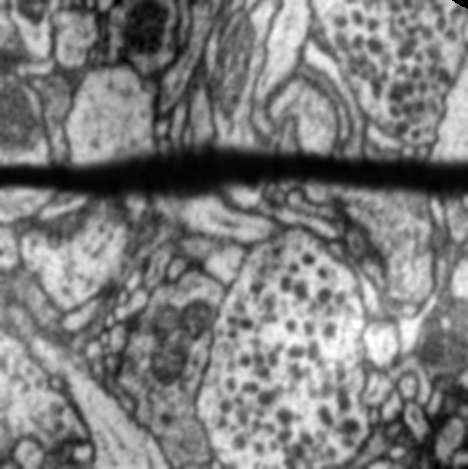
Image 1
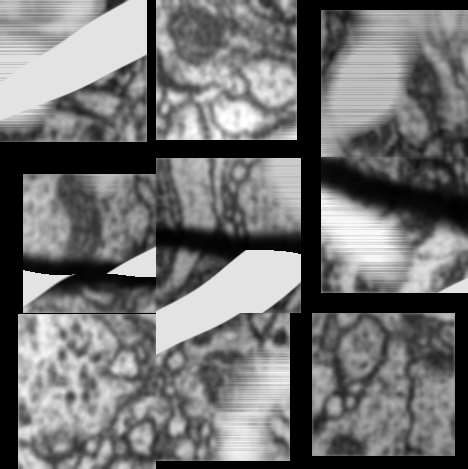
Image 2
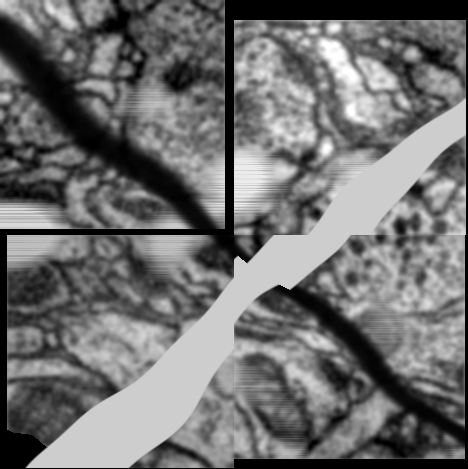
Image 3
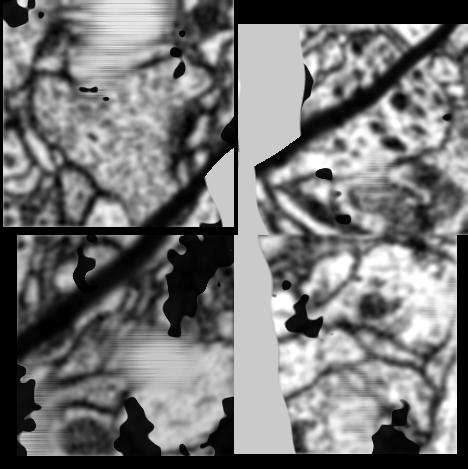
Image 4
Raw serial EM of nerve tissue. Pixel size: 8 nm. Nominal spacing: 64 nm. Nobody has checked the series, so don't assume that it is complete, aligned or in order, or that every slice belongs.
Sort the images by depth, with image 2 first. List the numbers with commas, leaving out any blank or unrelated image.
2, 3, 4, 1

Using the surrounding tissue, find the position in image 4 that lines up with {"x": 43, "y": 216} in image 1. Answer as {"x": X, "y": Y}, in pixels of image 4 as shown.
{"x": 391, "y": 345}

